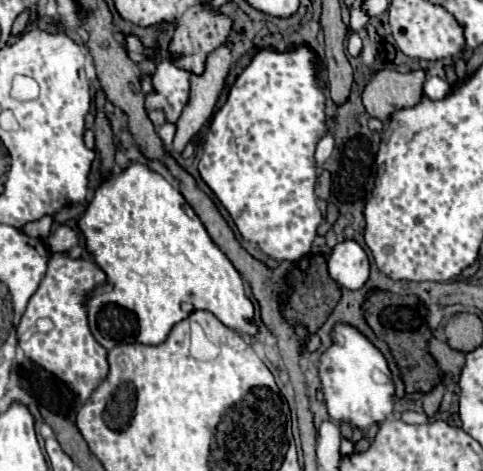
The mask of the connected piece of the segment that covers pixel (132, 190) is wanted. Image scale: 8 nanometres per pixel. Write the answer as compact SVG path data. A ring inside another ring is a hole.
M130 163L124 173L112 175L94 191L86 213L78 219L78 227L86 237L88 251L94 253L96 263L108 275L108 285L98 287L88 301L90 331L104 349L132 341L160 345L166 341L172 327L196 309L214 313L226 327L240 335L258 335L260 329L254 323L254 305L244 291L244 277L210 239L200 217L186 203L182 193L156 171L142 163Z

